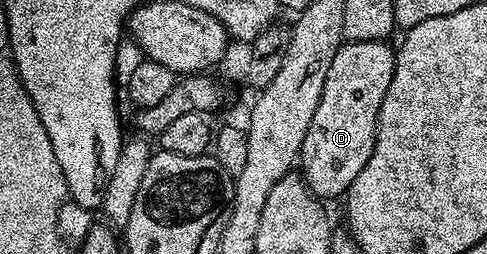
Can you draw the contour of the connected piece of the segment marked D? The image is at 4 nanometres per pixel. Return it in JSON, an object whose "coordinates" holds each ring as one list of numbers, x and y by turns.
{"coordinates":[[344,41,337,56,333,56,333,64,329,64,329,76,325,76,325,88,309,132,305,132,298,160,303,181,320,200,346,195,353,180,357,180,357,172,373,156,381,104,395,71,395,50,387,45,386,41]]}

